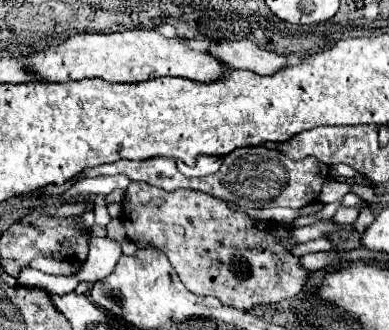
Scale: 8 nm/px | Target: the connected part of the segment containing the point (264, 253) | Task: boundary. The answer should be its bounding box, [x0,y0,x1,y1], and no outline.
[122,182,308,310]

